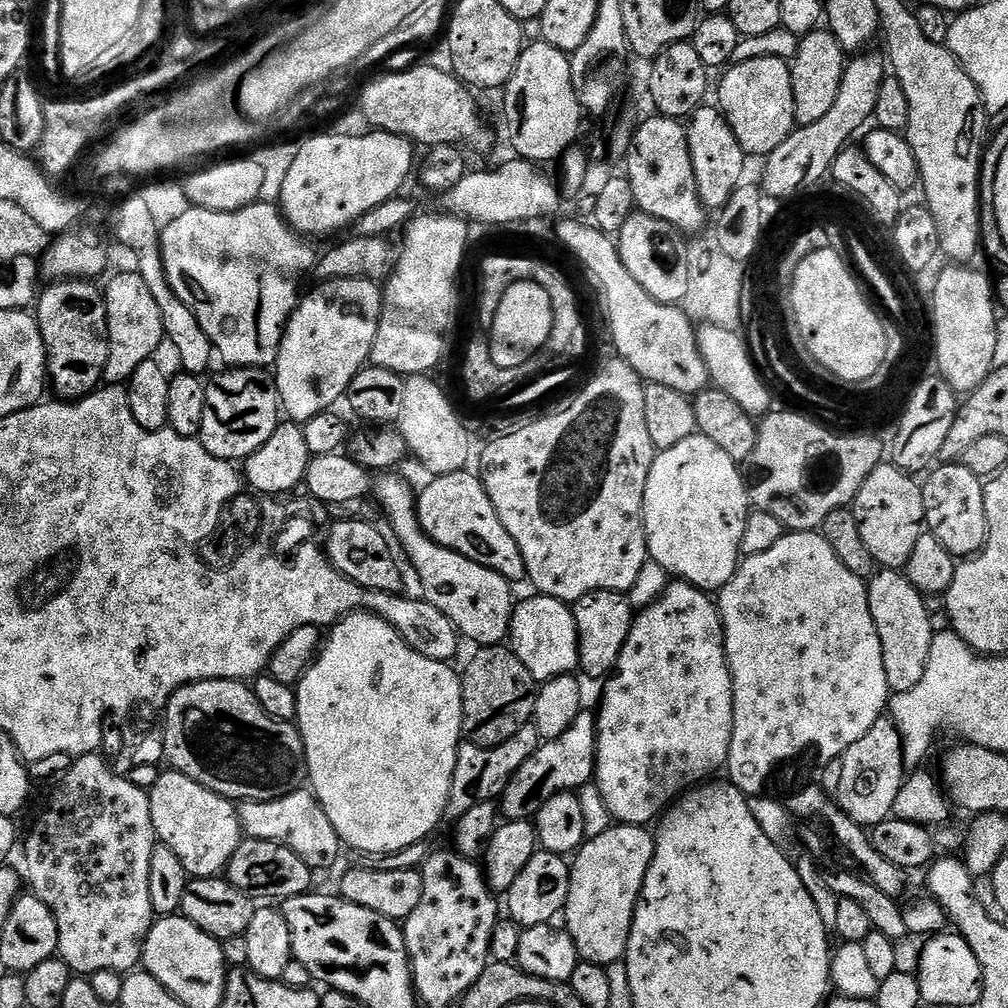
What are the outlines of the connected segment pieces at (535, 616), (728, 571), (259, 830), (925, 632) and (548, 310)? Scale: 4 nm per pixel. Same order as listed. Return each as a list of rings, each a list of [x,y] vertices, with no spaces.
[[[532,594],[529,600],[515,605],[508,627],[512,653],[530,670],[537,682],[547,682],[575,673],[580,667],[578,658],[578,630],[572,608],[558,598]]]
[[[699,434],[686,438],[686,442],[678,442],[678,446],[657,451],[646,478],[644,533],[649,557],[666,569],[669,577],[703,588],[709,594],[719,593],[726,582],[734,578],[742,559],[742,534],[746,531],[750,511],[750,488],[740,468],[741,465],[732,460],[726,450],[721,450],[716,443],[710,442],[710,438]]]
[[[297,790],[277,800],[245,800],[239,805],[238,811],[240,830],[247,839],[269,840],[286,846],[290,850],[294,850],[294,854],[298,854],[298,858],[302,858],[302,862],[306,862],[306,866],[310,866],[314,870],[330,867],[340,856],[342,841],[338,830],[334,830],[334,822],[330,822],[330,818],[326,818],[326,810],[322,810],[322,806],[311,791]]]
[[[900,570],[877,571],[867,585],[870,618],[874,618],[878,638],[882,638],[882,666],[886,666],[889,689],[893,693],[914,690],[914,686],[922,682],[922,674],[926,674],[926,662],[930,658],[934,635],[932,616],[928,613],[929,601]]]
[[[514,282],[503,295],[494,317],[494,324],[486,336],[490,358],[502,368],[522,366],[544,349],[545,342],[550,338],[553,322],[554,310],[550,294],[546,294],[546,290],[538,286],[538,282]]]

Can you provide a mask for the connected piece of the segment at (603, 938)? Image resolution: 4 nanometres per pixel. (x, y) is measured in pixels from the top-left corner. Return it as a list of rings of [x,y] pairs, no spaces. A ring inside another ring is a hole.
[[[617,823],[606,834],[598,834],[593,840],[585,839],[584,845],[570,860],[570,890],[562,913],[563,927],[574,938],[576,953],[581,960],[594,964],[619,964],[628,951],[628,935],[632,929],[632,915],[640,897],[640,891],[654,858],[656,841],[653,833],[639,824]]]

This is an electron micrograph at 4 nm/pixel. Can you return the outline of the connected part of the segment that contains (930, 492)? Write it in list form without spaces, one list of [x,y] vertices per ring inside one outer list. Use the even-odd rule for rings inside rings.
[[[944,462],[933,467],[927,473],[928,481],[923,481],[922,506],[924,507],[924,522],[927,531],[932,533],[950,554],[957,558],[971,558],[984,549],[988,537],[988,519],[986,518],[986,498],[984,497],[985,481],[974,474],[963,462]]]

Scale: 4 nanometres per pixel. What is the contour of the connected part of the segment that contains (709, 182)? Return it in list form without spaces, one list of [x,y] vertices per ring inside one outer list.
[[[701,106],[692,113],[686,124],[686,131],[700,201],[704,203],[705,209],[719,210],[728,205],[734,190],[740,187],[745,179],[746,154],[742,150],[738,138],[734,138],[734,130],[730,130],[730,122],[726,122],[719,107],[708,107]]]

